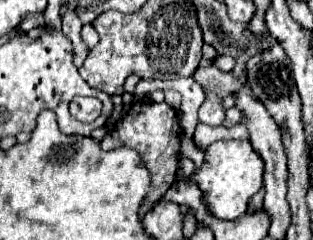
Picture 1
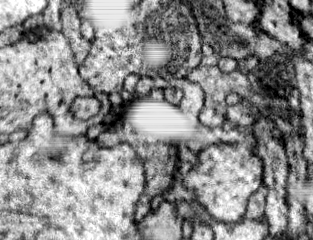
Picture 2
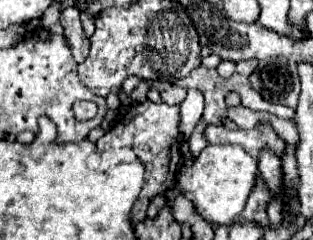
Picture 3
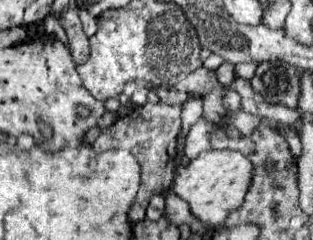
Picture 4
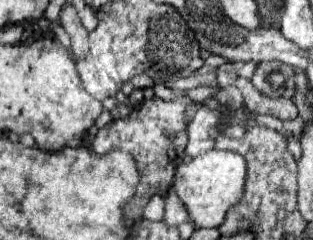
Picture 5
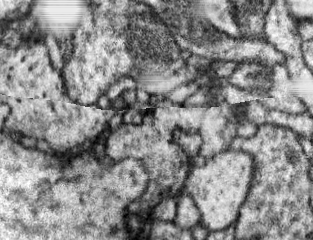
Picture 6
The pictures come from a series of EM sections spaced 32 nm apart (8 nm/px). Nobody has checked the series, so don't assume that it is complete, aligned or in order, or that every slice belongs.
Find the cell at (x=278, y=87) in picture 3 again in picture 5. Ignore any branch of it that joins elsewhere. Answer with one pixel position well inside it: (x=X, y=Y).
(x=274, y=80)

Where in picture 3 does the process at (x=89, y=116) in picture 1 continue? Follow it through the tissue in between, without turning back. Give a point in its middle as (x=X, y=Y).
(x=84, y=111)

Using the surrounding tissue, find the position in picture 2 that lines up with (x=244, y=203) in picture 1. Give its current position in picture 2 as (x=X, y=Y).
(x=244, y=204)

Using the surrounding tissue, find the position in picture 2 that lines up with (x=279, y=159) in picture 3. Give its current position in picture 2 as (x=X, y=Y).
(x=283, y=159)

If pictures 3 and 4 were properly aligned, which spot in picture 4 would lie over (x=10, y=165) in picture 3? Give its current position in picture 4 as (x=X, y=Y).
(x=11, y=170)

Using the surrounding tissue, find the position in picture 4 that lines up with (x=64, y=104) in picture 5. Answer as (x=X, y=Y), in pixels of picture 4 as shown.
(x=63, y=103)

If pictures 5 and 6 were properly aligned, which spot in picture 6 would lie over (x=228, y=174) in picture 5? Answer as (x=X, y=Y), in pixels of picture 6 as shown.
(x=241, y=172)

